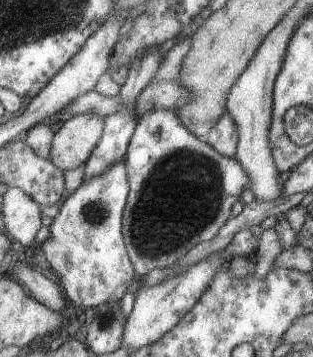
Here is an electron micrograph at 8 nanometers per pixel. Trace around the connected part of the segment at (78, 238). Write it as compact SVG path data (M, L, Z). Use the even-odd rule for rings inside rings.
M123 158L66 197L50 225L49 238L39 244L65 290L65 297L79 308L96 308L119 301L129 290L131 280L137 279L122 233L129 189Z

